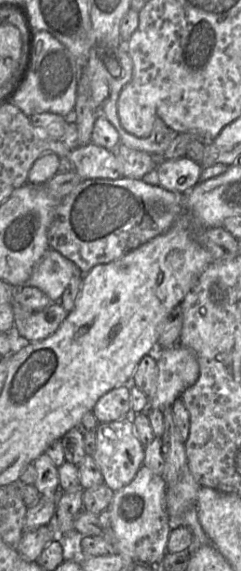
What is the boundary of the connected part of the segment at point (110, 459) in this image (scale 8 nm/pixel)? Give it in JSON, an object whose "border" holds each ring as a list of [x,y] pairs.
{"border":[[[131,409],[125,418],[98,423],[96,433],[96,448],[91,455],[99,466],[104,483],[114,492],[129,484],[135,477],[144,460],[144,446],[136,437],[133,417],[136,413]]]}

